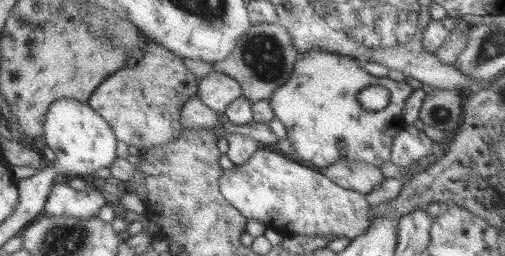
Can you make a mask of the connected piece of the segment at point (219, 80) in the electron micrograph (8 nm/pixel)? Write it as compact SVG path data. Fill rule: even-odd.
M212 71L202 78L197 85L197 95L204 105L217 114L225 113L225 109L242 96L241 85L236 78L219 71Z

